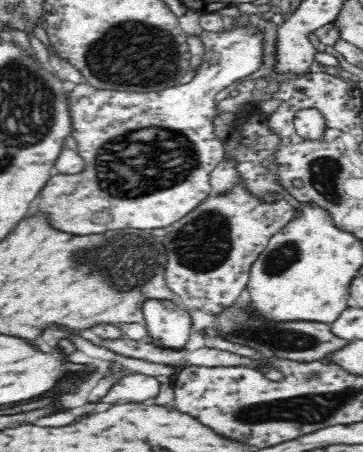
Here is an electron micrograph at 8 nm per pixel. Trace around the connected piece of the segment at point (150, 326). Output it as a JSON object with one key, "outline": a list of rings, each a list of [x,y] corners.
{"outline":[[[147,299],[142,305],[144,324],[155,345],[182,349],[190,337],[188,309],[169,299]]]}

